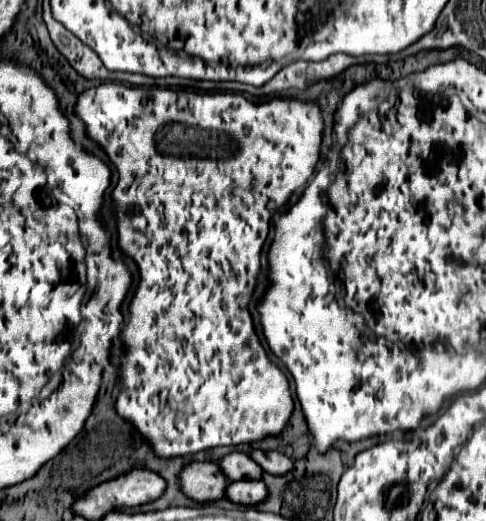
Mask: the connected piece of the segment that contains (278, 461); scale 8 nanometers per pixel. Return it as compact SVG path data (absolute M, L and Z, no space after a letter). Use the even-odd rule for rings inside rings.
M253 449L253 451L249 453L249 457L251 457L263 471L267 471L267 473L271 473L271 475L283 475L283 473L287 473L287 471L293 467L293 461L291 461L287 455L279 453L279 451Z

